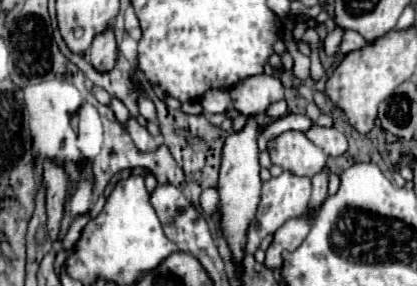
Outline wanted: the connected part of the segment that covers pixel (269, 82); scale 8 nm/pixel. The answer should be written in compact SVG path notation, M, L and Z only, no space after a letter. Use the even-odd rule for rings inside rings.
M267 74L245 78L231 88L233 108L245 116L263 114L273 102L281 98L283 98L281 80Z

